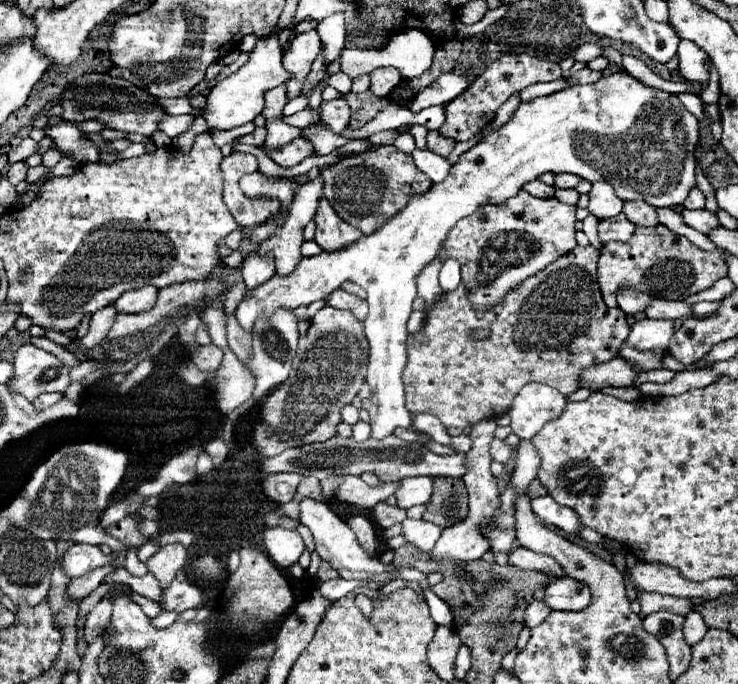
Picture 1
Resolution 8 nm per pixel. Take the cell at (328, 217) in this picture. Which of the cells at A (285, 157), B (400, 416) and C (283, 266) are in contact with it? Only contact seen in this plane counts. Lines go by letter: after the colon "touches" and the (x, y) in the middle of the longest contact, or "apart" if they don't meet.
A: apart
B: touches (343, 246)
C: touches (317, 206)

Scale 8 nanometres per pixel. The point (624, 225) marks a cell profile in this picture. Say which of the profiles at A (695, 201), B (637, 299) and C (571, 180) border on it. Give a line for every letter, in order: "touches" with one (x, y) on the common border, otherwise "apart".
A: apart
B: apart
C: apart

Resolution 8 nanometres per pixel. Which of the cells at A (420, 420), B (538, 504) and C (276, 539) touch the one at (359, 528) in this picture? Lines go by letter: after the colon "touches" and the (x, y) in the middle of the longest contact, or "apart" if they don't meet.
A: apart
B: apart
C: apart

